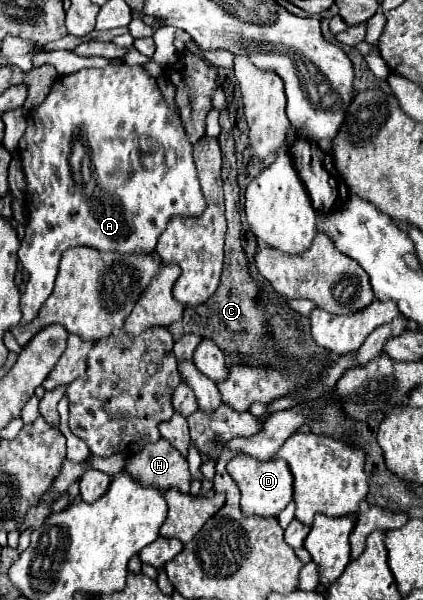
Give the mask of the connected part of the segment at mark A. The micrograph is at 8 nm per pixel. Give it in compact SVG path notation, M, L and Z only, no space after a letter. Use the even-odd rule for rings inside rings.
M108 65L104 69L80 69L72 75L62 75L56 79L56 83L50 87L48 97L40 107L36 107L30 115L30 123L26 127L26 133L20 139L20 159L22 159L22 171L26 177L26 197L28 197L28 231L22 239L22 245L18 249L18 259L24 265L24 269L30 273L30 279L26 283L26 291L20 299L22 307L22 319L20 323L30 323L36 315L42 303L50 297L54 289L54 281L58 275L58 263L60 255L70 247L92 247L98 251L116 251L116 253L152 253L156 247L156 241L160 233L166 229L166 223L172 217L200 217L206 207L206 199L202 195L196 167L192 161L192 145L184 133L184 127L178 119L178 113L166 103L162 97L156 81L148 77L148 73L140 65ZM138 131L146 131L146 149L142 149L142 137Z

